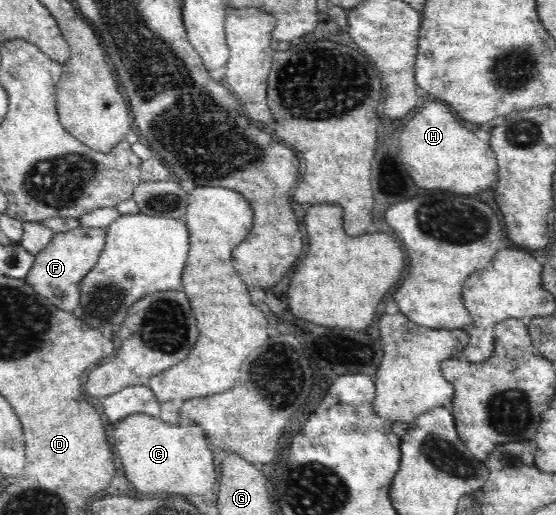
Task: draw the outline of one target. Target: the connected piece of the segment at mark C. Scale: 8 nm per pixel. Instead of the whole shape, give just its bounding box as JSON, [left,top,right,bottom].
[113,412,216,494]

